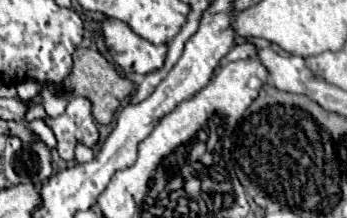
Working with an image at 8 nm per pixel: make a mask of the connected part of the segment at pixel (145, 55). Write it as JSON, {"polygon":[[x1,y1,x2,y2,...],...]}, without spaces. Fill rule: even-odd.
{"polygon":[[105,18,101,28,113,60,125,72,151,74,163,68,165,56,167,56,165,44,155,46,143,40,141,36,133,34,129,26,125,26,121,20,115,20,115,18]]}

